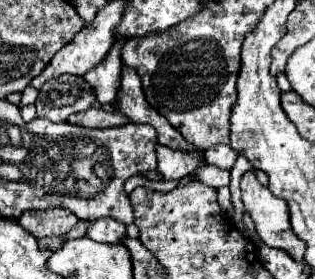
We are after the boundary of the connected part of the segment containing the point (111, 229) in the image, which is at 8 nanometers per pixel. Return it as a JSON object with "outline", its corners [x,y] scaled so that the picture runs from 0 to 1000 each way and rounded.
{"outline":[[[308,785],[283,792],[283,828],[270,849],[321,864],[321,871],[378,871],[397,849],[397,806],[365,785]]]}

